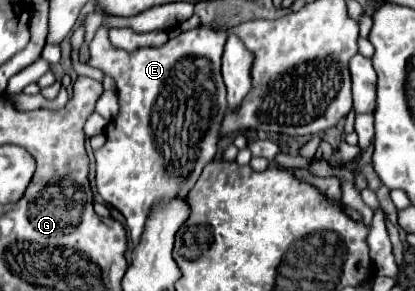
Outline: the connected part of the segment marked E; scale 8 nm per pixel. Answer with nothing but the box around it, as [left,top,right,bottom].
[87,26,229,246]

